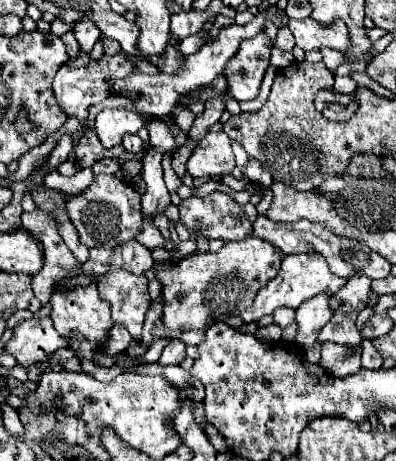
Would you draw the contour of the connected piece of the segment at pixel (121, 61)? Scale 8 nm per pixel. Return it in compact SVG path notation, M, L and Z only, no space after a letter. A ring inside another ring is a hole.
M124 51L118 55L104 55L100 61L94 61L86 53L80 53L78 59L70 59L64 67L60 67L56 77L54 77L54 93L56 93L58 105L62 107L62 111L66 115L78 117L80 123L84 123L88 117L88 107L110 97L110 89L112 89L114 79L116 77L122 79L122 77L130 75L134 71L134 67L136 65L130 63L130 59Z

